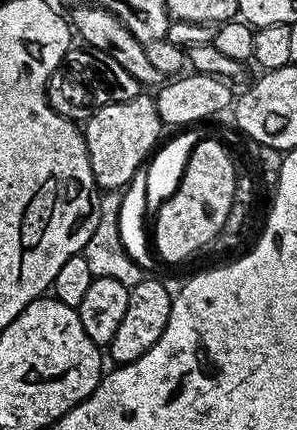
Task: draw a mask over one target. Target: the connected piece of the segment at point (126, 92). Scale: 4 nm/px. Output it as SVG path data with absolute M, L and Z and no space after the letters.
M70 48L59 67L55 67L55 71L49 77L49 106L56 113L68 117L70 121L81 123L105 105L127 103L142 96L143 86L135 79L135 75L130 75L120 63L115 63L111 55L98 49L80 48Z

